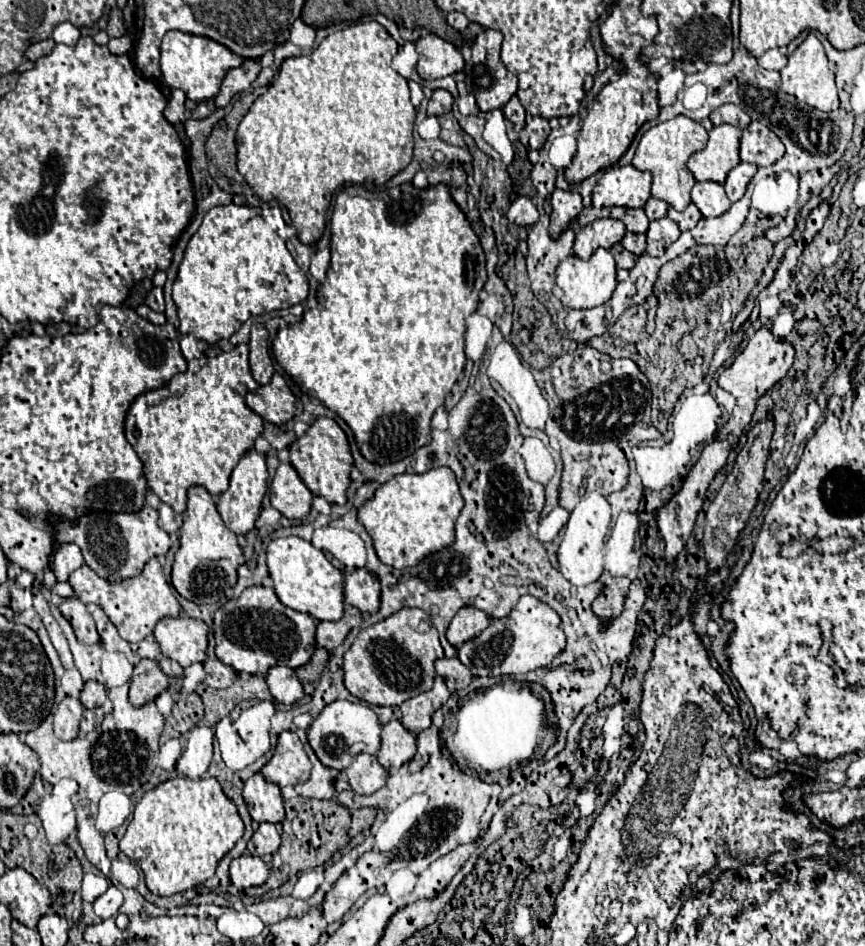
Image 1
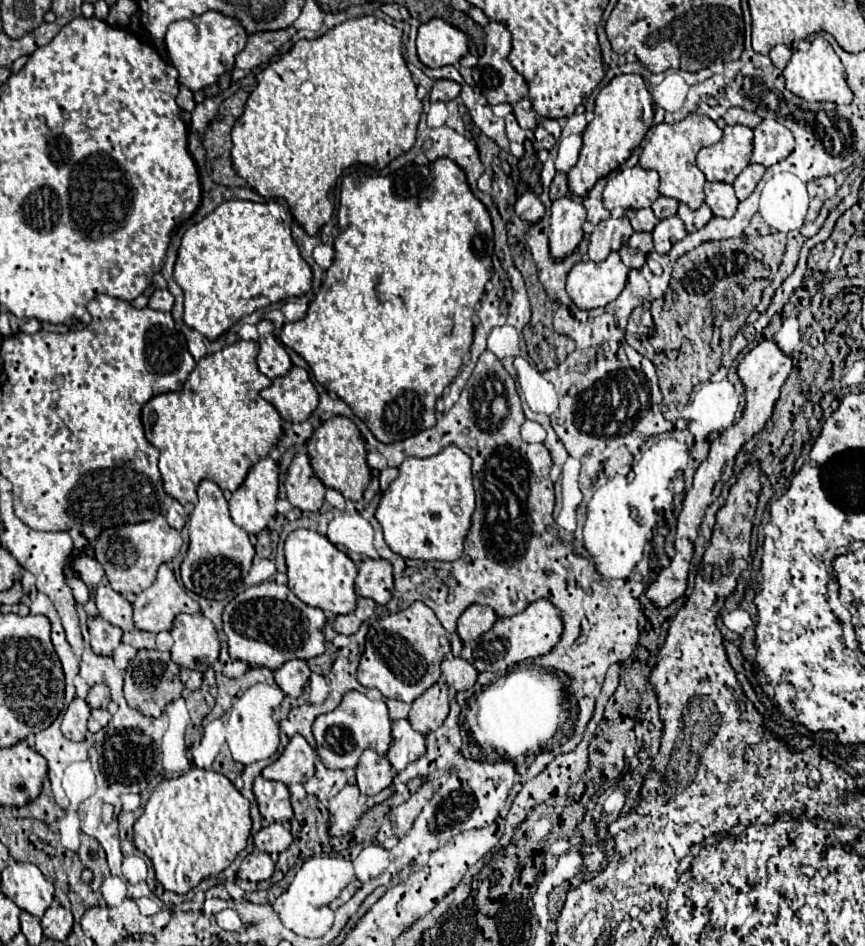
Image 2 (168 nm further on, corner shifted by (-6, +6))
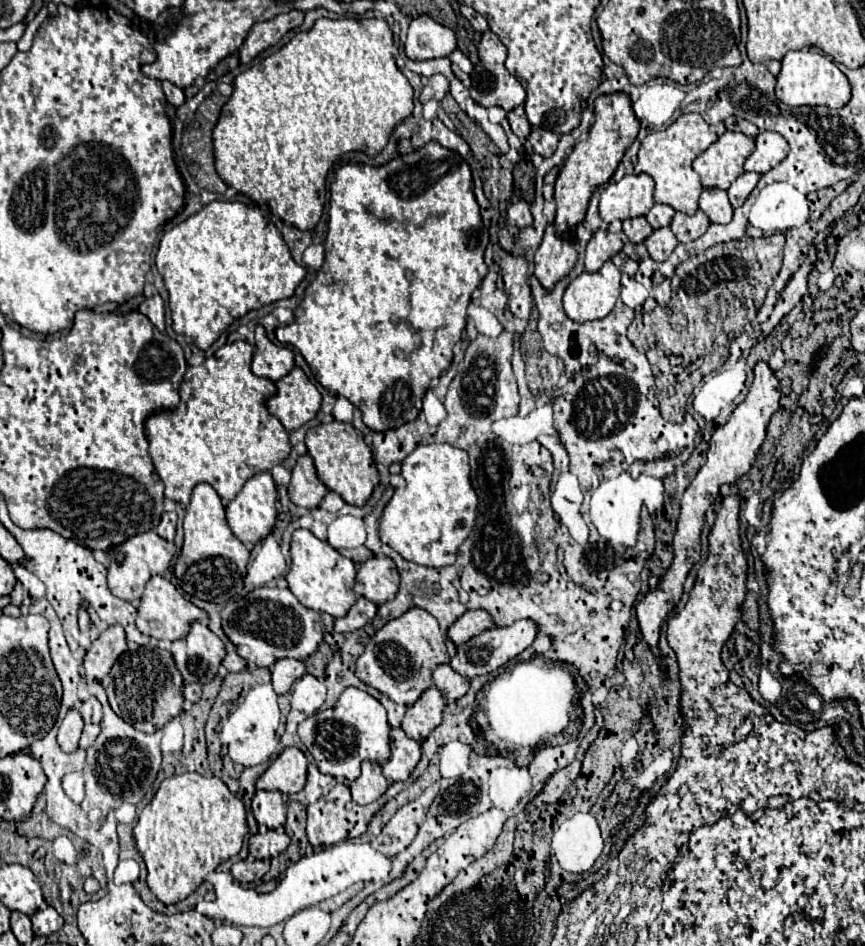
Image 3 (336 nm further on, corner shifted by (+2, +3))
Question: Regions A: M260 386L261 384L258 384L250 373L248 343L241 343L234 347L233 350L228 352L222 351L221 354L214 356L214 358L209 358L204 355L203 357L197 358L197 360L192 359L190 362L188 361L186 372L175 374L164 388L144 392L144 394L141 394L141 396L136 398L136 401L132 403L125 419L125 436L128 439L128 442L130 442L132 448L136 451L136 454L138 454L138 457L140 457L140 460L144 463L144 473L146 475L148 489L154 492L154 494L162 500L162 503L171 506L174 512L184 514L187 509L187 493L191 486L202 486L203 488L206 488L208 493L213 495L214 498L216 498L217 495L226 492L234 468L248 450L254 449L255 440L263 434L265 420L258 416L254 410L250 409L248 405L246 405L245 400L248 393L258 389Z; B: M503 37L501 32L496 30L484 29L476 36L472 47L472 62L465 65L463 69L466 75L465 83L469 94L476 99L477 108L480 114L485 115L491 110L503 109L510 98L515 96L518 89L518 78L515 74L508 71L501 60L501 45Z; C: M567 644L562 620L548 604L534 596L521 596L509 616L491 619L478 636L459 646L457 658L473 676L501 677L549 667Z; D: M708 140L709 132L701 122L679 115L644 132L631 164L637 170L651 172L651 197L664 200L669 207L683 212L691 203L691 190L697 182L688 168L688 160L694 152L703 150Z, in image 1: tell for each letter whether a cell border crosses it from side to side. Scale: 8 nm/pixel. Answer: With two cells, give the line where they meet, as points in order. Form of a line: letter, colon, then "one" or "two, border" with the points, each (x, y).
A: one
B: one
C: one
D: one

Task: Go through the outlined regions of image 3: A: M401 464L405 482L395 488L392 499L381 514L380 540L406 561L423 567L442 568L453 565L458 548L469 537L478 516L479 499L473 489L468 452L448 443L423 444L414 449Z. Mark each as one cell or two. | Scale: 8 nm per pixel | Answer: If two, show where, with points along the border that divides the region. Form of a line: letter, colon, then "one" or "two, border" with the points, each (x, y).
A: one

